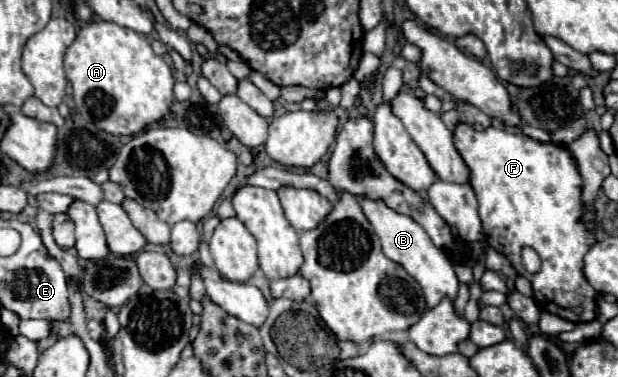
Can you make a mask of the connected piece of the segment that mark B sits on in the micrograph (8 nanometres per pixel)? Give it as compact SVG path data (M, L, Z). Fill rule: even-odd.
M357 197L357 203L361 205L361 209L363 209L365 217L369 219L377 237L381 239L385 257L399 263L421 285L425 299L427 299L427 307L435 307L443 297L451 297L451 299L457 297L459 281L457 281L457 275L453 271L451 259L439 247L433 245L433 241L429 239L425 229L415 219L393 211L391 207L385 207L385 203L381 203L379 199Z

